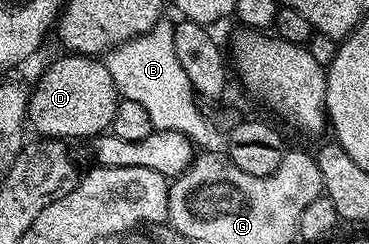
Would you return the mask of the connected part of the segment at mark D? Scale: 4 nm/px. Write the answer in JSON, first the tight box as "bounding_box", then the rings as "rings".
{"bounding_box":[26,53,120,140],"rings":[[[67,53],[58,58],[38,78],[34,90],[29,91],[26,116],[29,125],[39,130],[46,140],[93,140],[113,127],[120,95],[112,84],[112,72],[105,61],[85,54]]]}

